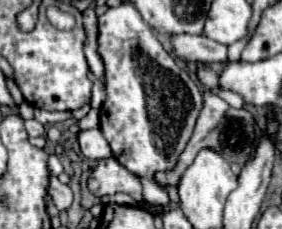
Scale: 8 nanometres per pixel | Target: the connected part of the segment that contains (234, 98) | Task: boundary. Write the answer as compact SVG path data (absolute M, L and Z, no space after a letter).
M213 88L211 89L211 92L217 94L219 97L225 100L233 108L239 109L244 107L245 105L242 97L238 95L237 93L234 93L233 91L222 90L220 88Z

